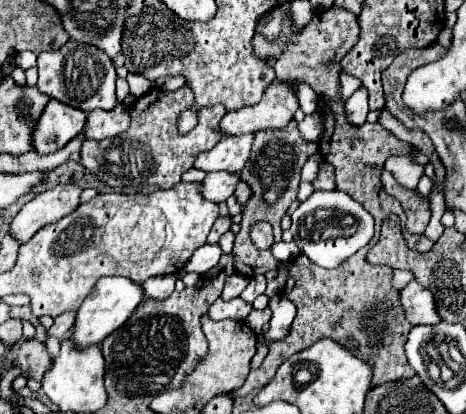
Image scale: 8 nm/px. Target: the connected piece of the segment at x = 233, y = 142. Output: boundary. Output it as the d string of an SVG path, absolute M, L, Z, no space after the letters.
M246 133L246 135L240 135L240 137L228 135L226 139L222 139L210 151L200 153L196 157L194 167L202 169L206 173L210 173L210 171L238 173L246 165L248 157L250 157L252 137L254 137L254 133Z

